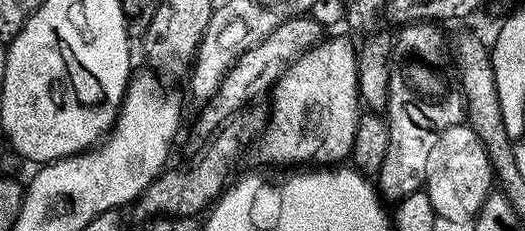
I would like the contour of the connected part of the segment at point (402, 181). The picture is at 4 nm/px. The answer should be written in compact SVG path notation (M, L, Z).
M433 23L407 24L391 45L387 98L389 146L379 170L382 194L414 192L422 184L427 155L431 154L438 134L466 120L466 100L449 86L445 74L445 39L436 27Z

